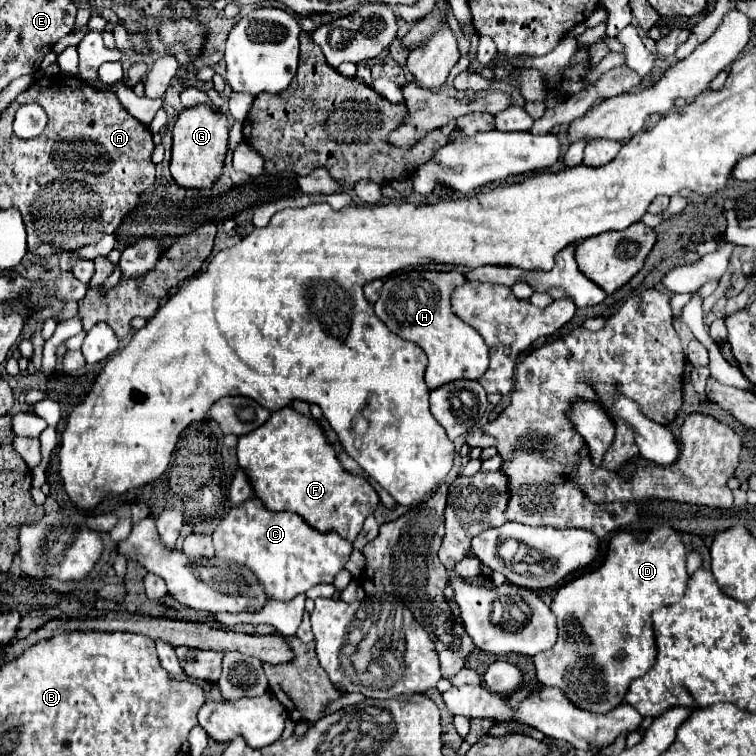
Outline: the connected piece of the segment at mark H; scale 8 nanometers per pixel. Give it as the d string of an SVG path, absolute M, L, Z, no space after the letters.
M402 271L384 283L380 299L374 303L376 317L392 333L416 343L428 355L424 373L428 389L458 379L478 379L488 369L488 347L484 339L474 327L460 321L450 307L450 295L462 283L464 275L458 271Z

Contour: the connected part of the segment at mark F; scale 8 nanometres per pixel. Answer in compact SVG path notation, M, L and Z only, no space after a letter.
M292 407L274 411L262 427L238 437L236 457L254 495L266 509L296 513L312 529L320 533L334 531L350 543L358 537L364 519L372 515L380 503L376 491L364 477L350 475L342 469L322 427Z

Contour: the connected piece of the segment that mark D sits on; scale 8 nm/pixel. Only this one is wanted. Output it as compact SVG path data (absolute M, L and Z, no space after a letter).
M662 525L644 537L632 531L616 533L608 543L606 561L598 569L558 587L552 601L552 613L558 619L558 641L550 651L538 653L532 659L538 683L562 689L576 707L592 713L608 713L618 707L624 701L630 681L644 677L656 663L656 641L650 619L652 611L678 603L684 597L686 583L686 547L672 527Z

